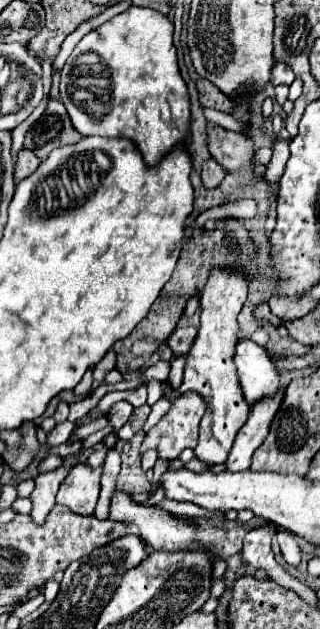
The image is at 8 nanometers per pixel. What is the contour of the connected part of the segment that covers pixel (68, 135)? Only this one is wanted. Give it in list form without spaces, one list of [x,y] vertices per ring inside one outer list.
[[[52,99],[44,111],[44,115],[34,123],[34,127],[26,133],[24,147],[36,151],[36,155],[44,161],[52,149],[78,143],[82,135],[72,129],[72,121],[68,119],[68,111],[60,99]]]

